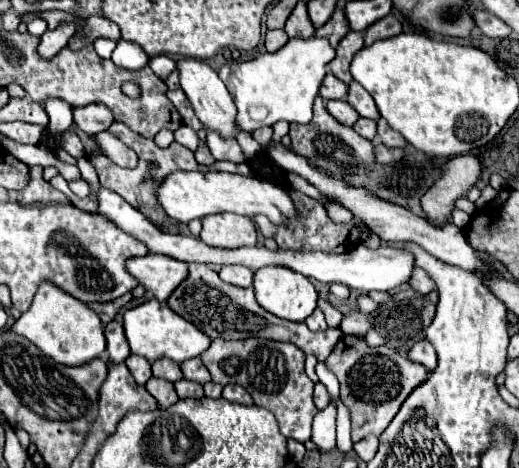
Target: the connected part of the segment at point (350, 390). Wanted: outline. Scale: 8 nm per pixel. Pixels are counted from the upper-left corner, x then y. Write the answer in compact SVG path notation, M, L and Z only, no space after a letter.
M342 336L332 354L326 358L326 366L338 378L342 402L350 408L352 442L358 442L370 434L380 436L410 392L424 384L430 376L424 366L400 356L394 348L370 348L362 336Z

